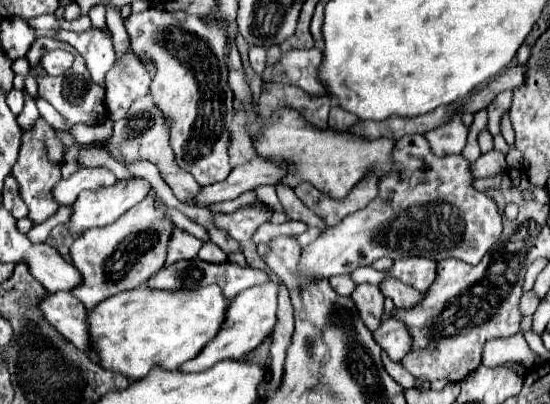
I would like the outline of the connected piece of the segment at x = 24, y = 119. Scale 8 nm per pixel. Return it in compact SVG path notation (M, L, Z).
M25 92L25 108L17 116L17 122L19 122L21 128L31 128L37 118L39 118L39 112L37 112L37 106L35 106L35 98Z

